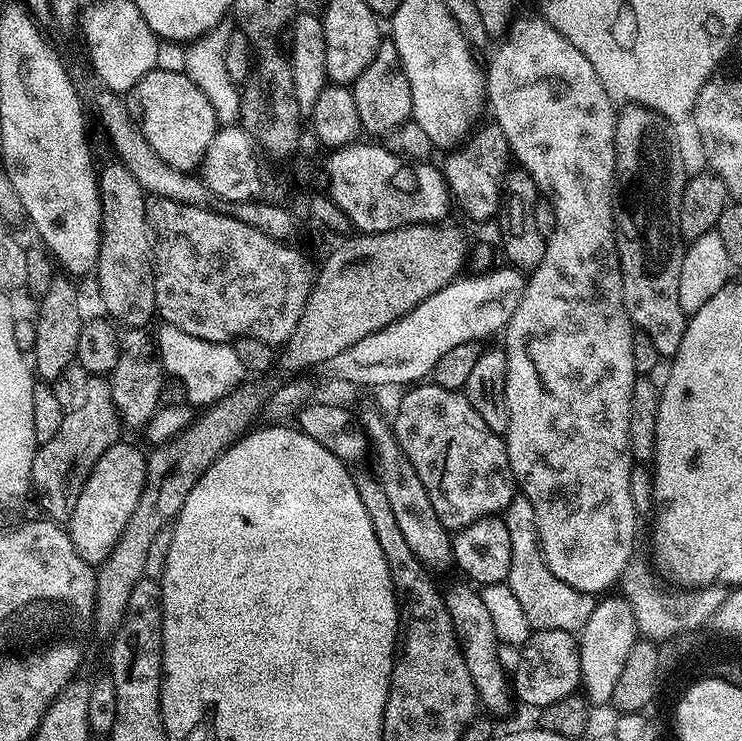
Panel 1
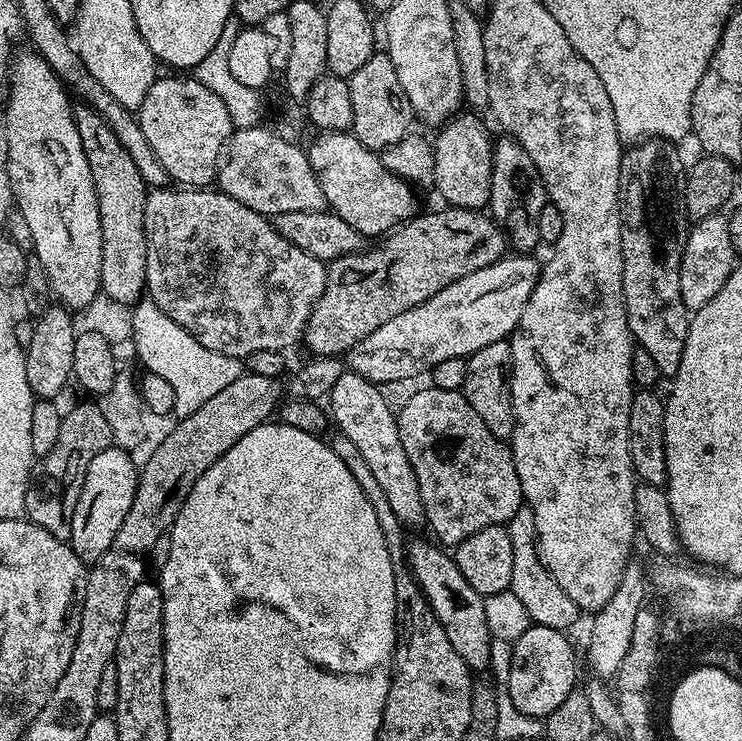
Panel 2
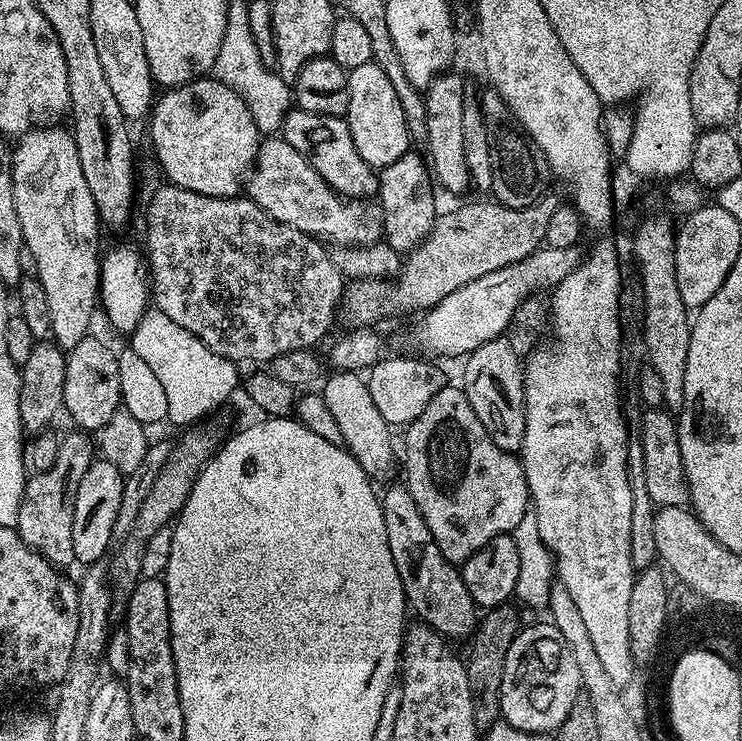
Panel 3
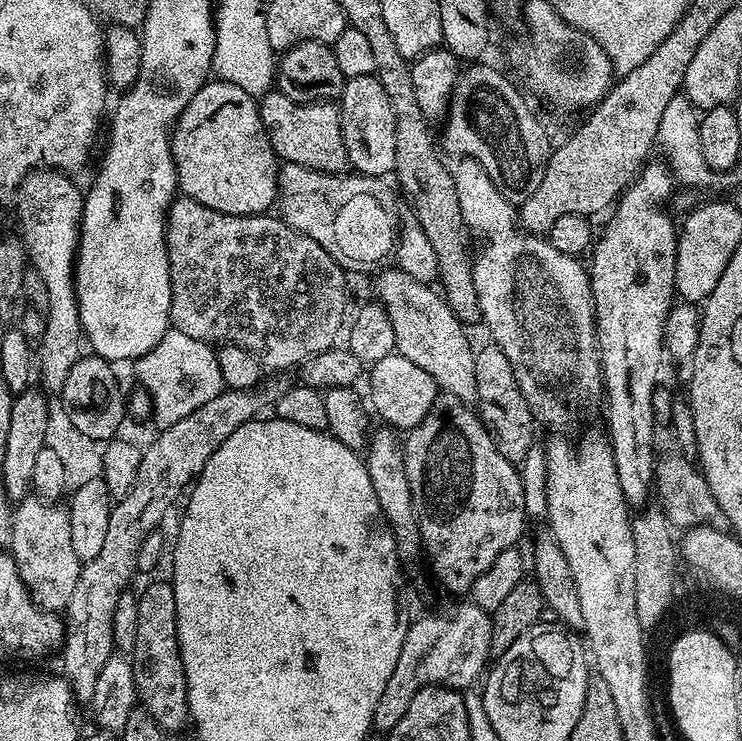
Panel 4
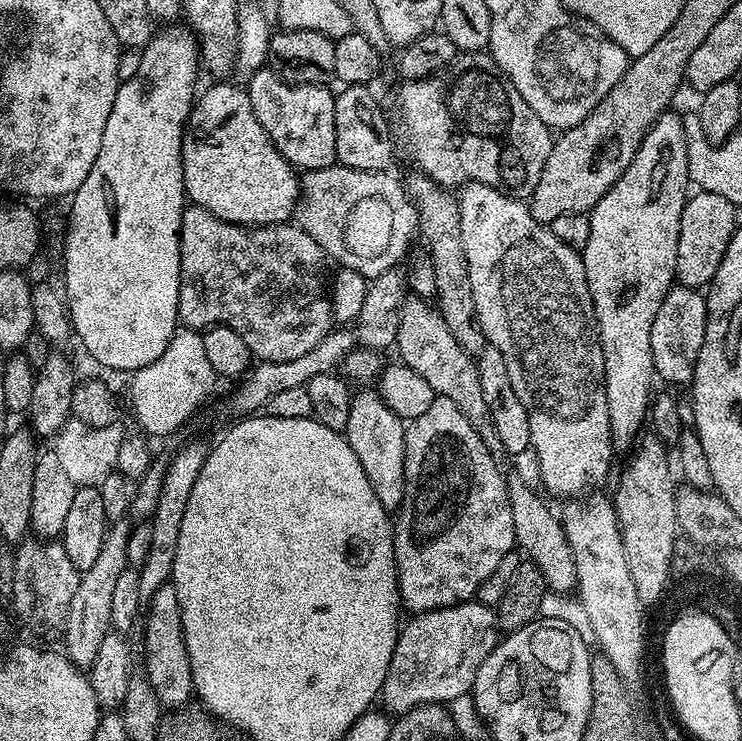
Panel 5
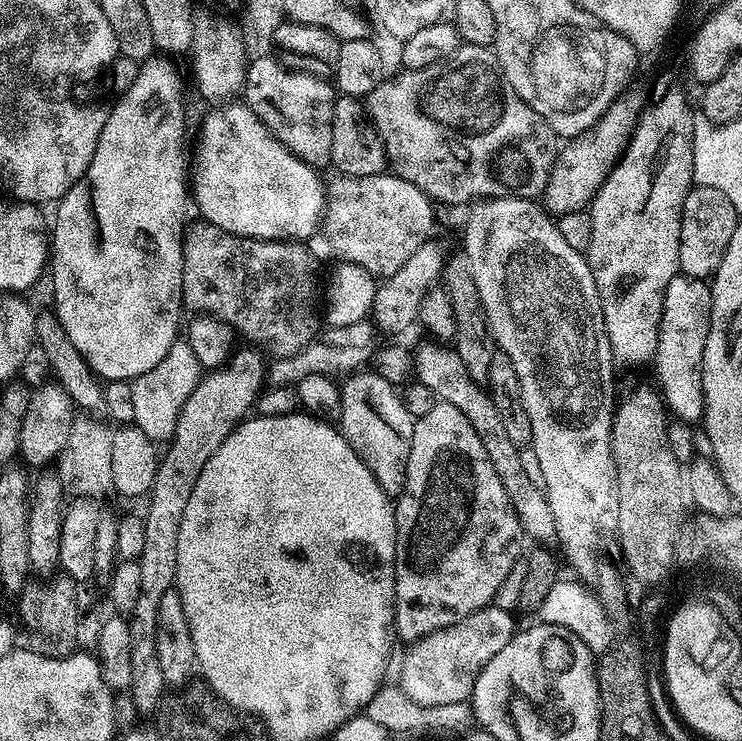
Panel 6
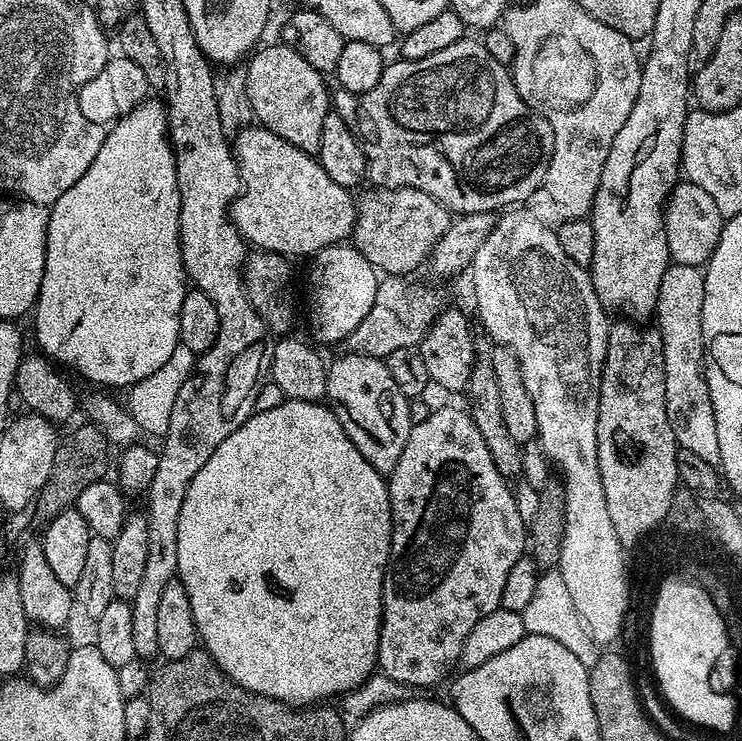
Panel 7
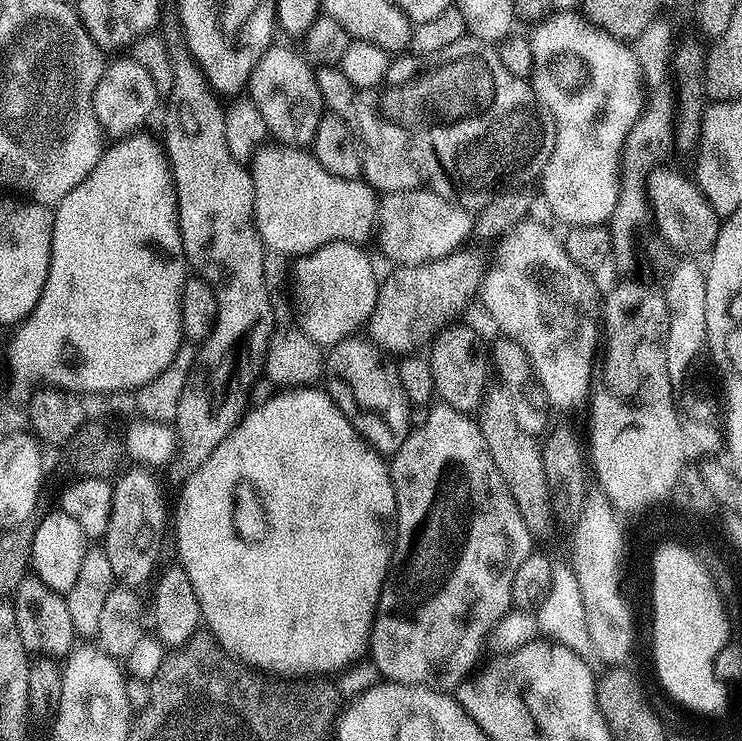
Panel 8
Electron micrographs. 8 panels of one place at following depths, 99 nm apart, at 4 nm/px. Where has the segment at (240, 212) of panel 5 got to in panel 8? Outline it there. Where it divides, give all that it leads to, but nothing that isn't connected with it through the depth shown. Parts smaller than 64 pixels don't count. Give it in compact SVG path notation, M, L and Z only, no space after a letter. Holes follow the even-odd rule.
M275 142L269 143L257 152L255 159L250 162L250 171L254 182L256 229L265 249L272 251L273 248L284 256L299 258L330 242L341 240L364 246L371 236L373 239L378 228L378 196L372 185L363 179L334 178L334 174L322 170L311 151L286 148L283 144Z

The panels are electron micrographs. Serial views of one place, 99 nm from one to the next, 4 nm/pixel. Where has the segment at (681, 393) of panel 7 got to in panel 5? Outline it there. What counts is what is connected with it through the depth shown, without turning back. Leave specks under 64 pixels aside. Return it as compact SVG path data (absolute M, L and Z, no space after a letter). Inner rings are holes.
M673 286L662 298L658 314L654 314L654 326L650 330L650 350L656 367L656 376L668 384L691 385L698 350L706 334L708 301L703 291L683 286Z

